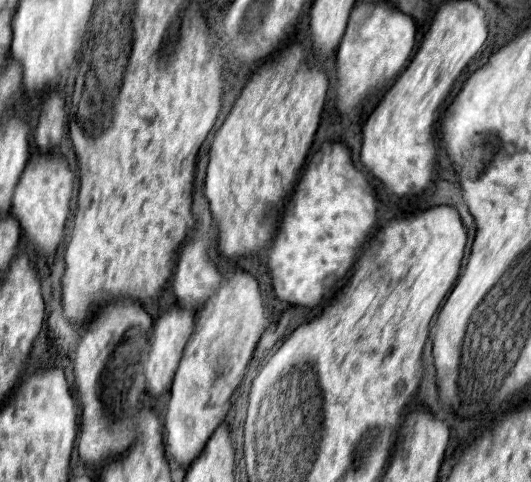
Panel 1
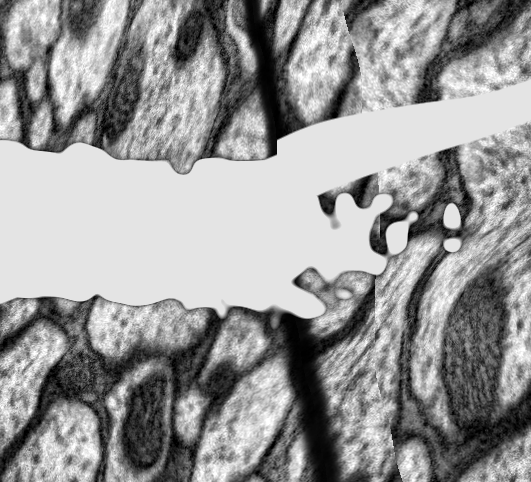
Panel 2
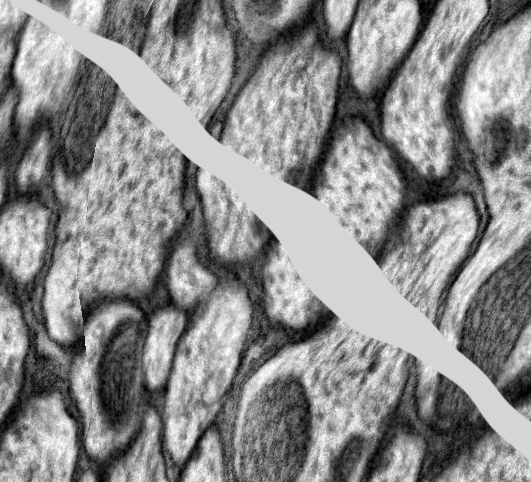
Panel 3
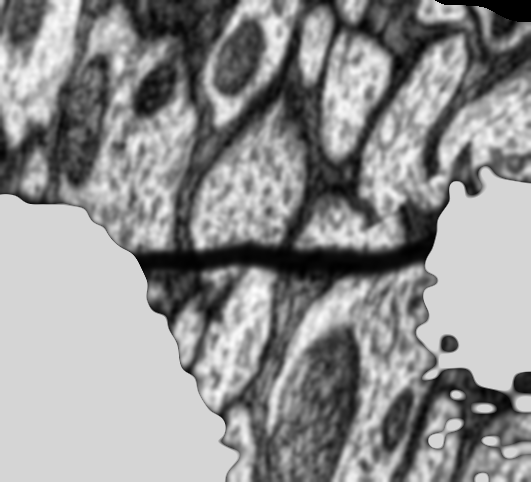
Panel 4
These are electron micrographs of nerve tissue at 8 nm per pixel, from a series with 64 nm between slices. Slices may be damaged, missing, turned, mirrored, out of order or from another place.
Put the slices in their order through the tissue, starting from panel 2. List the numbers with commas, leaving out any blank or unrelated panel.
2, 4, 3, 1

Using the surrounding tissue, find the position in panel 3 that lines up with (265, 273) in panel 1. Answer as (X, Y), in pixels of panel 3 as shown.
(255, 284)

